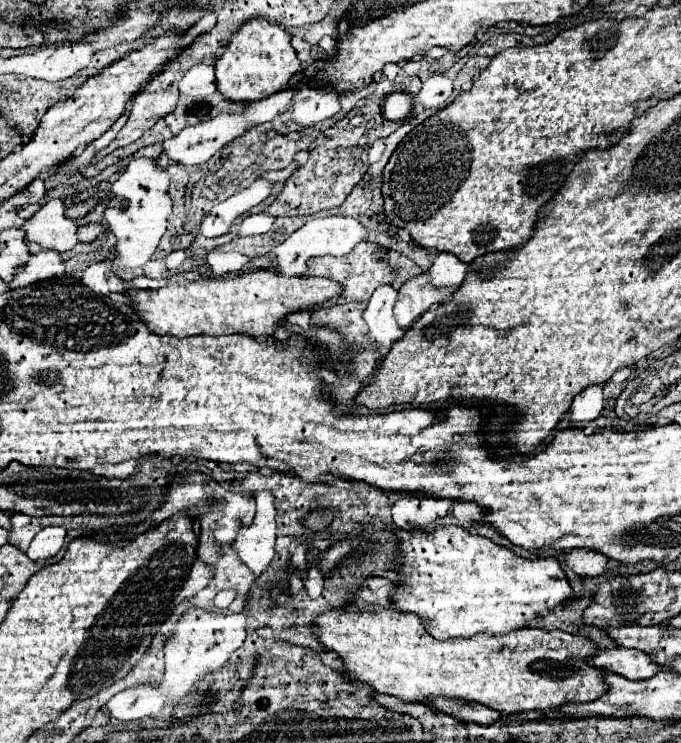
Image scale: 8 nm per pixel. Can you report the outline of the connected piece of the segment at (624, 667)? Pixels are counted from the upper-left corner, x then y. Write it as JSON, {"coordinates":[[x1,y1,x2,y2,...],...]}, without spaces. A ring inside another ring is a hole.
{"coordinates":[[625,647,597,649,597,653,589,655,587,661,597,669,629,677,631,681,647,679,653,677,657,671,661,671,661,667,649,655,645,655,639,649,625,649]]}

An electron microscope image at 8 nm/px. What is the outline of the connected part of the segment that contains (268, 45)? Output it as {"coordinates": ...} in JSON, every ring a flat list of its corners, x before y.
{"coordinates":[[251,17,241,29,231,37,223,55,215,63,219,93,231,101,257,101,265,99,277,89,283,89,301,69,297,53,291,47,291,37,277,23,269,23,261,17]]}

